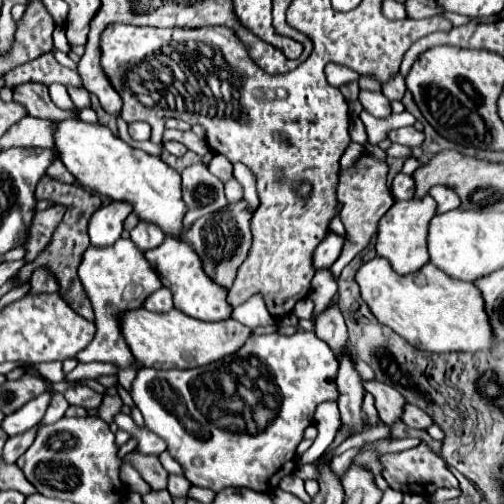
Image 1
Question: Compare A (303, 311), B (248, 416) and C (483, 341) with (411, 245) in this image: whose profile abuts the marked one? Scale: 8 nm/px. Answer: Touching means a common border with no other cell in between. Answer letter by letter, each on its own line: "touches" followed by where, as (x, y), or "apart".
A: apart
B: apart
C: touches (396, 271)

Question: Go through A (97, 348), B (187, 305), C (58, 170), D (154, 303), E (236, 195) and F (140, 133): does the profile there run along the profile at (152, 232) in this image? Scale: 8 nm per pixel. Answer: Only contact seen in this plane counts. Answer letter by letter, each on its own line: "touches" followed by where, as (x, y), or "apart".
A: touches (135, 244)
B: touches (156, 246)
C: apart
D: apart
E: apart
F: apart

